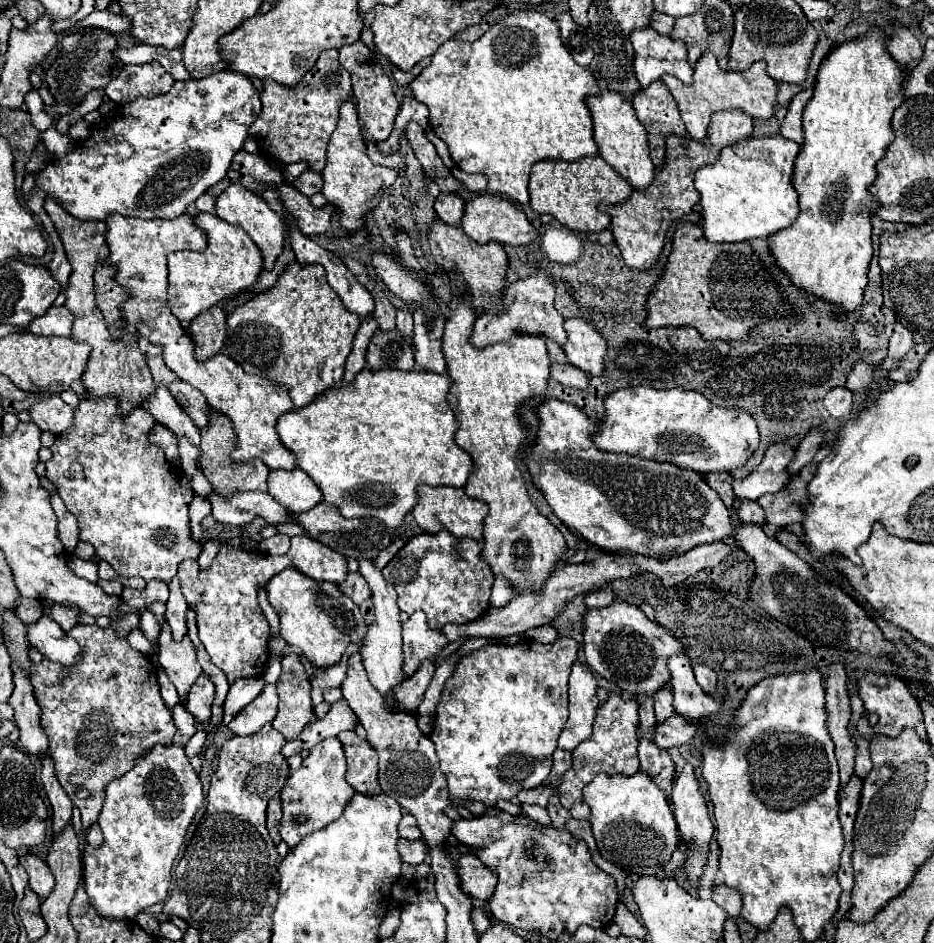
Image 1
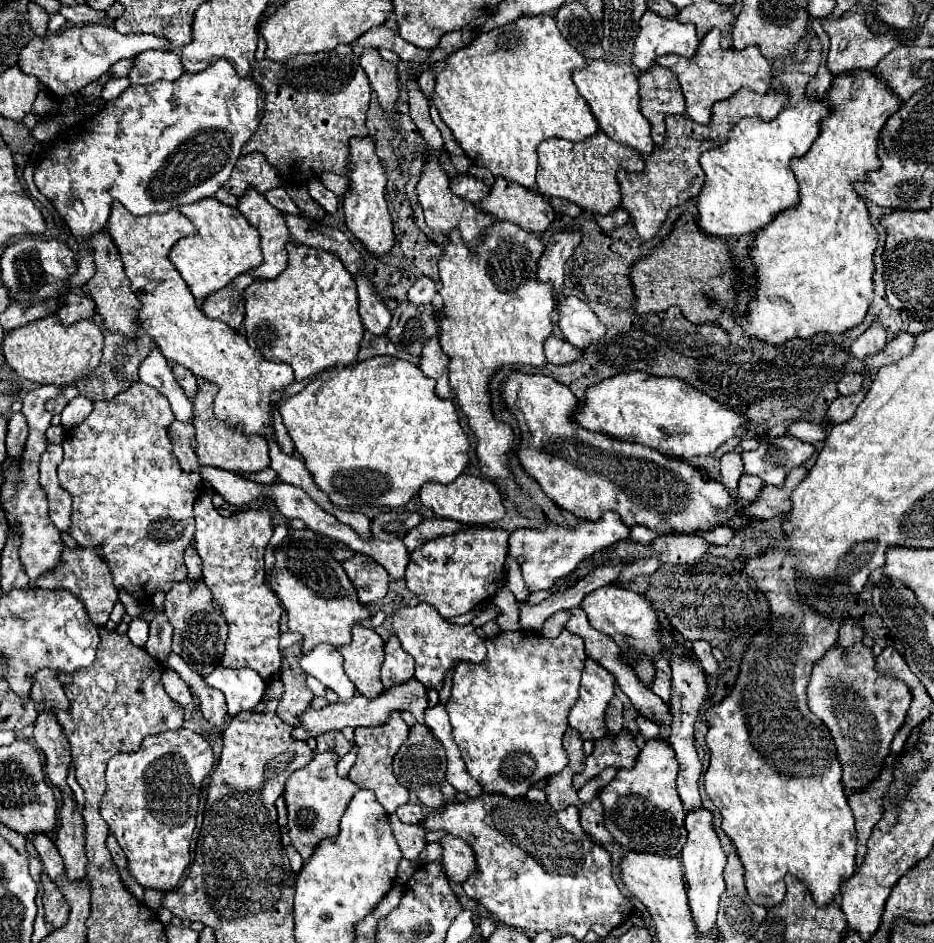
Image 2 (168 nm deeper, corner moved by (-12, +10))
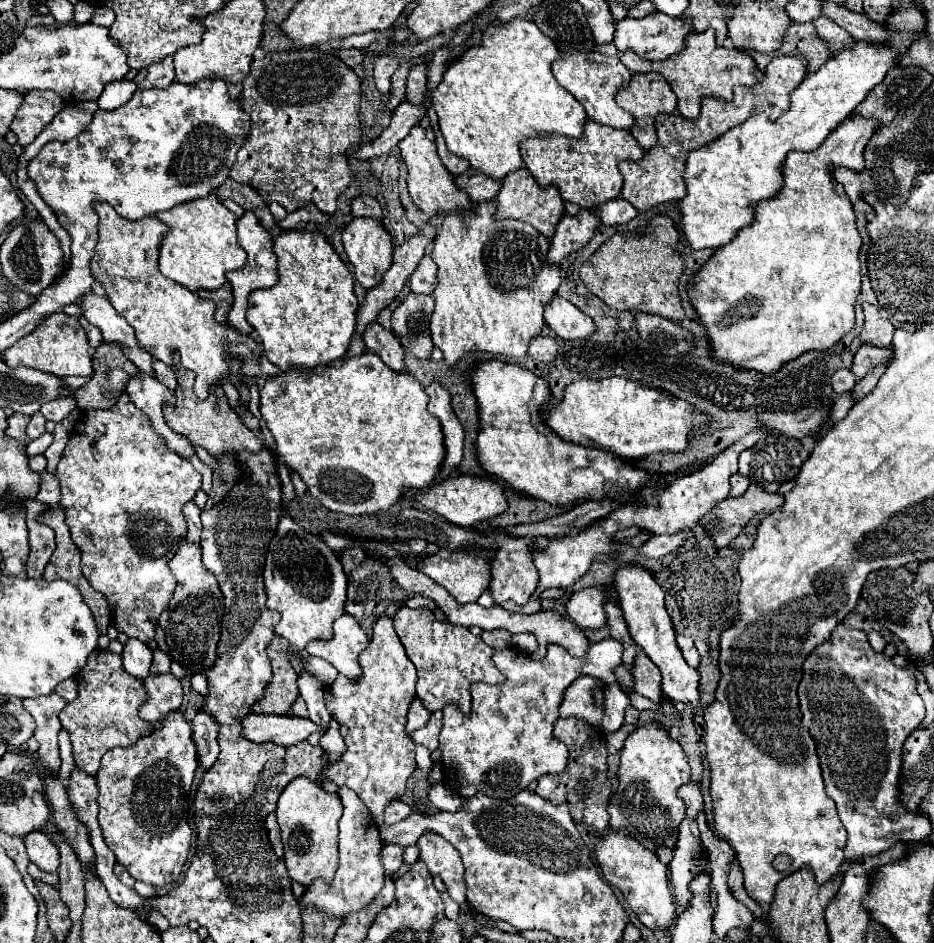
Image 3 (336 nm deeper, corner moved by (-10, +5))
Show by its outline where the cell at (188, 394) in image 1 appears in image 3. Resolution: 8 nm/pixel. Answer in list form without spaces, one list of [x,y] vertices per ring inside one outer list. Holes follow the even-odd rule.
[[[152,360],[152,368],[154,368],[154,376],[162,382],[162,384],[166,384],[170,390],[176,390],[176,376],[174,376],[174,370],[168,366],[168,364],[162,364],[160,360]]]

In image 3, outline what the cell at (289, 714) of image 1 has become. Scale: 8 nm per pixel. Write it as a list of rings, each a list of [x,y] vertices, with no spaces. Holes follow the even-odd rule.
[[[274,636],[274,640],[266,648],[270,664],[272,664],[272,678],[266,686],[266,696],[254,702],[252,712],[256,714],[288,714],[292,702],[298,696],[298,674],[290,664],[288,640],[282,636]]]

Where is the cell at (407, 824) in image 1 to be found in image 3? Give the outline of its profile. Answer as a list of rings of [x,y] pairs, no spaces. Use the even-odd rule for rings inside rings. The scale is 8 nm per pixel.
[[[392,800],[384,810],[384,822],[386,824],[396,824],[396,822],[404,820],[410,812],[412,812],[412,808],[408,804],[404,804],[402,800]]]

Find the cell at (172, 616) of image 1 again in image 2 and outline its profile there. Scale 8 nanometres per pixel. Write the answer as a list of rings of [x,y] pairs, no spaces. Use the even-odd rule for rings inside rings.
[[[192,541],[192,547],[186,549],[184,559],[186,559],[186,567],[188,567],[188,579],[196,583],[200,579],[200,573],[202,573],[202,561],[194,549],[194,541]]]

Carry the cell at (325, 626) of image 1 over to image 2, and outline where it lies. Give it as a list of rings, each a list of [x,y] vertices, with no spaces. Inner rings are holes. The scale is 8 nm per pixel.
[[[286,539],[276,551],[276,563],[268,577],[272,591],[282,599],[288,611],[290,631],[302,633],[302,653],[308,653],[318,643],[342,647],[350,643],[352,627],[372,617],[370,609],[358,601],[342,563],[330,551],[318,547],[312,539]]]

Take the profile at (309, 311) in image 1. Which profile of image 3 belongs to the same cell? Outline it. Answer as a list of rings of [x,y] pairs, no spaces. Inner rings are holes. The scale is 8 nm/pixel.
[[[284,230],[274,238],[274,254],[278,258],[278,284],[266,290],[254,290],[248,298],[246,320],[256,330],[266,358],[280,370],[290,368],[314,368],[332,360],[346,356],[348,344],[356,330],[356,310],[358,300],[354,296],[354,276],[348,266],[334,252],[330,242],[322,232],[300,232]]]

